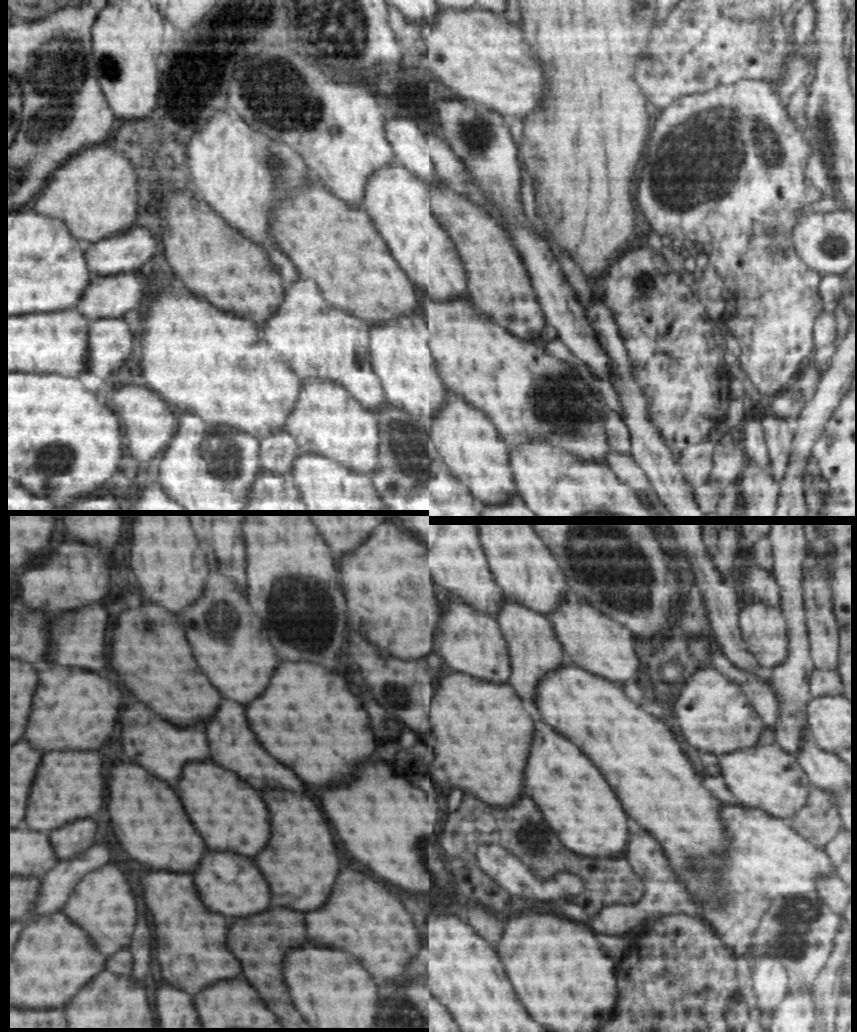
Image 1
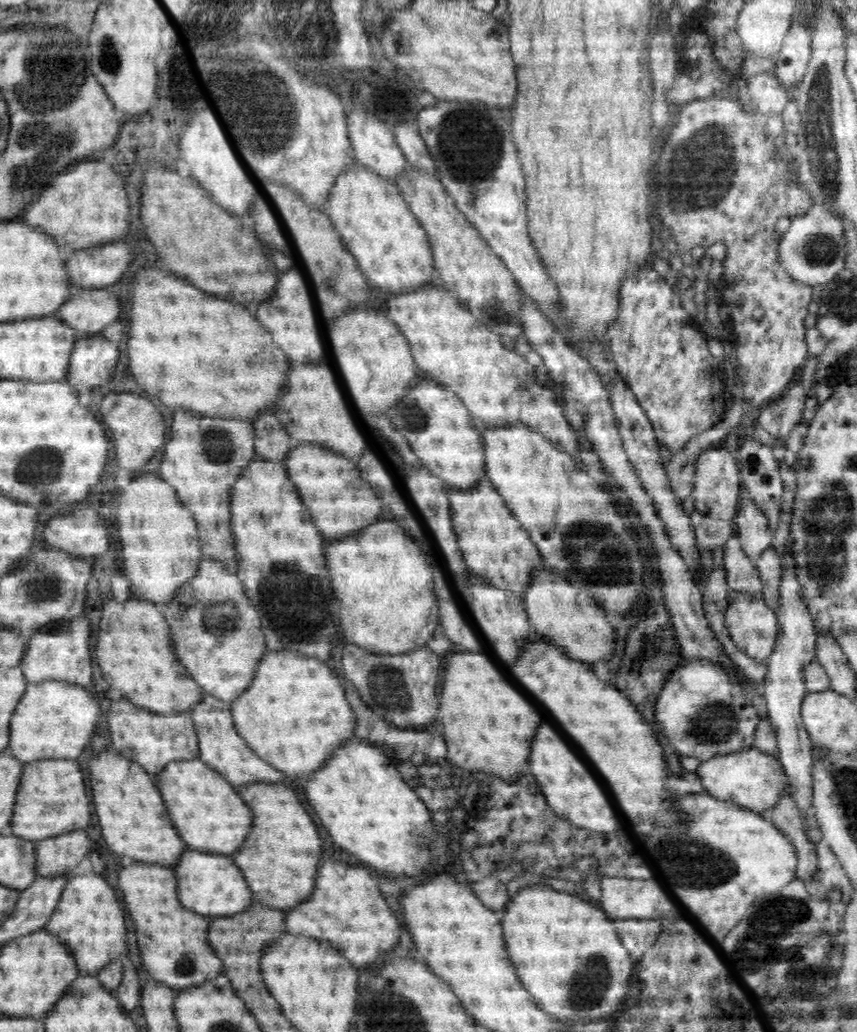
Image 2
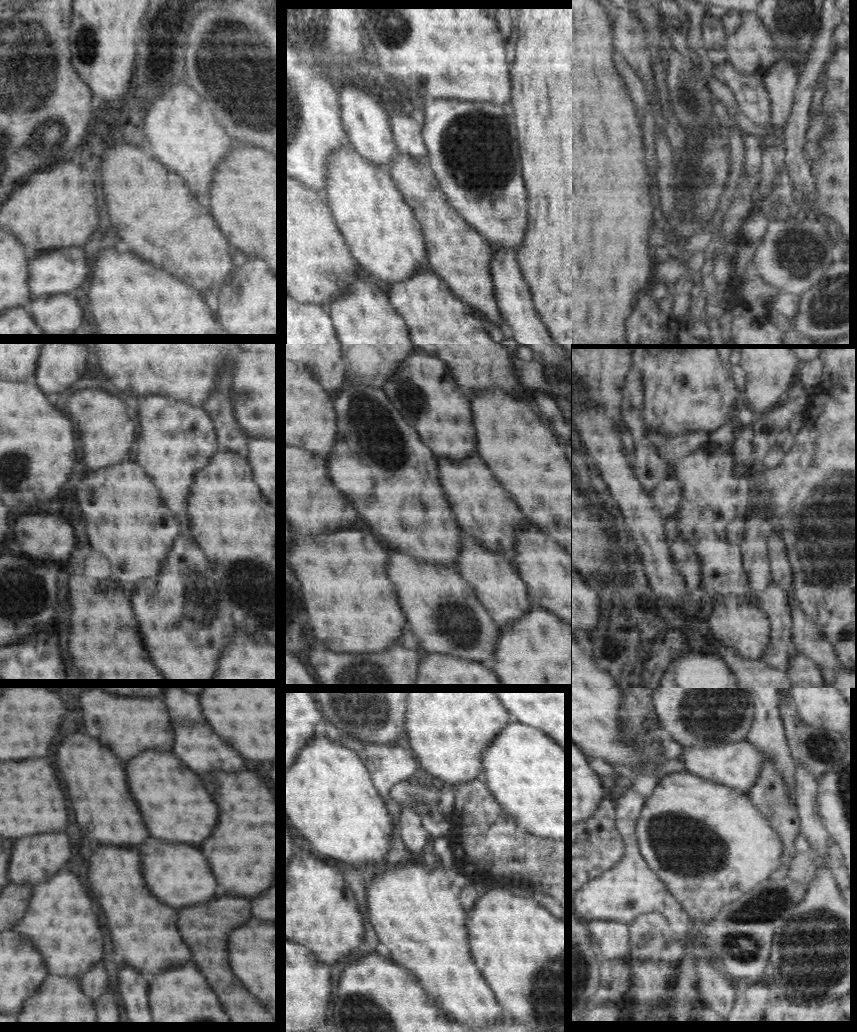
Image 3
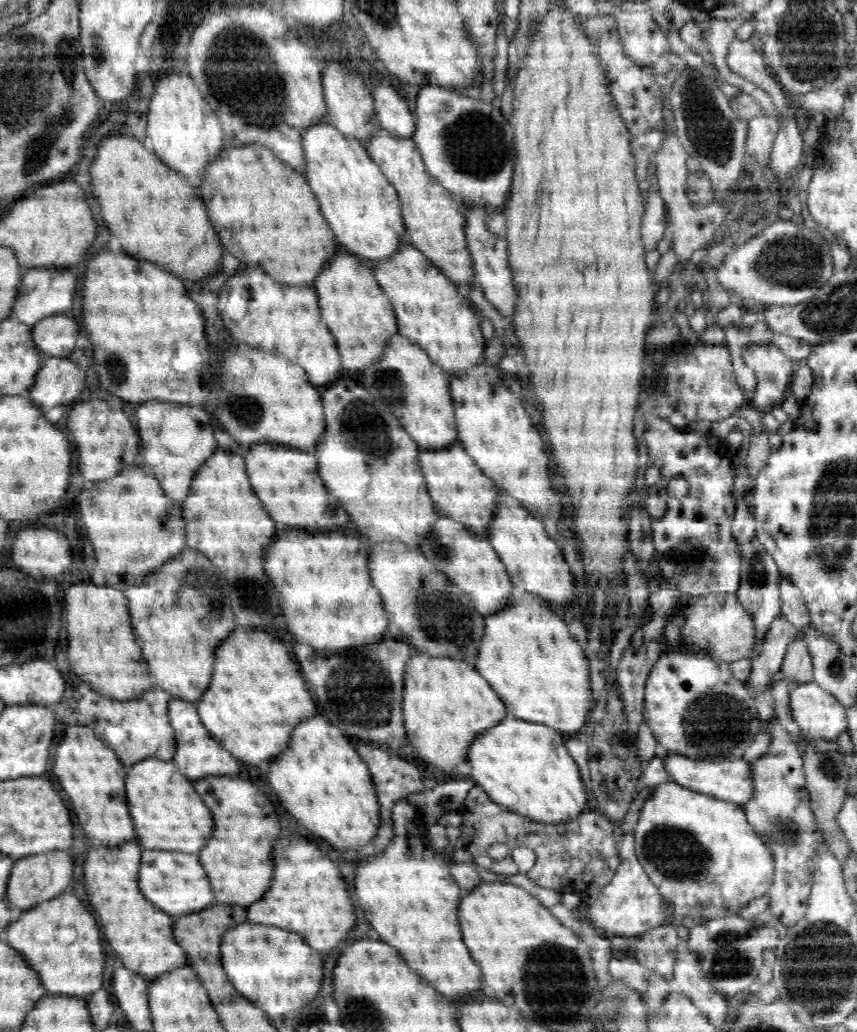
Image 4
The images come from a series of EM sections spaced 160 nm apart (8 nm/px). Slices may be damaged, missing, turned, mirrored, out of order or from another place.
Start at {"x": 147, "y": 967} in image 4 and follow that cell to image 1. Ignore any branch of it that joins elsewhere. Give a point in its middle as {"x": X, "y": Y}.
{"x": 192, "y": 943}

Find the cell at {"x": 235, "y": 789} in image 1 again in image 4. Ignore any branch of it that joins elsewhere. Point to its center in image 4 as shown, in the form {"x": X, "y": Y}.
{"x": 172, "y": 818}

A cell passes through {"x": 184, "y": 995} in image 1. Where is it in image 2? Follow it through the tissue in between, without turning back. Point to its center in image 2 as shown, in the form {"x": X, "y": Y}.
{"x": 158, "y": 1001}

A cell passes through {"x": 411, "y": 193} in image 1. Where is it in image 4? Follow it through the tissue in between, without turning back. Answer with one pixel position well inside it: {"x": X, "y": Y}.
{"x": 359, "y": 203}

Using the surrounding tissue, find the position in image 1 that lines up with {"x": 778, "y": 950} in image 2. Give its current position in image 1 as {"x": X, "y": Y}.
{"x": 785, "y": 950}

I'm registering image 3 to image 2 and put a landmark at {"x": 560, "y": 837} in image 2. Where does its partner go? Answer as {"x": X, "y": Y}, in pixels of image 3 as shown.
{"x": 537, "y": 850}

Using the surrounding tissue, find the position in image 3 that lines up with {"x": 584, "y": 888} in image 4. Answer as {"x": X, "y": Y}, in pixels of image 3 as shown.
{"x": 577, "y": 877}

